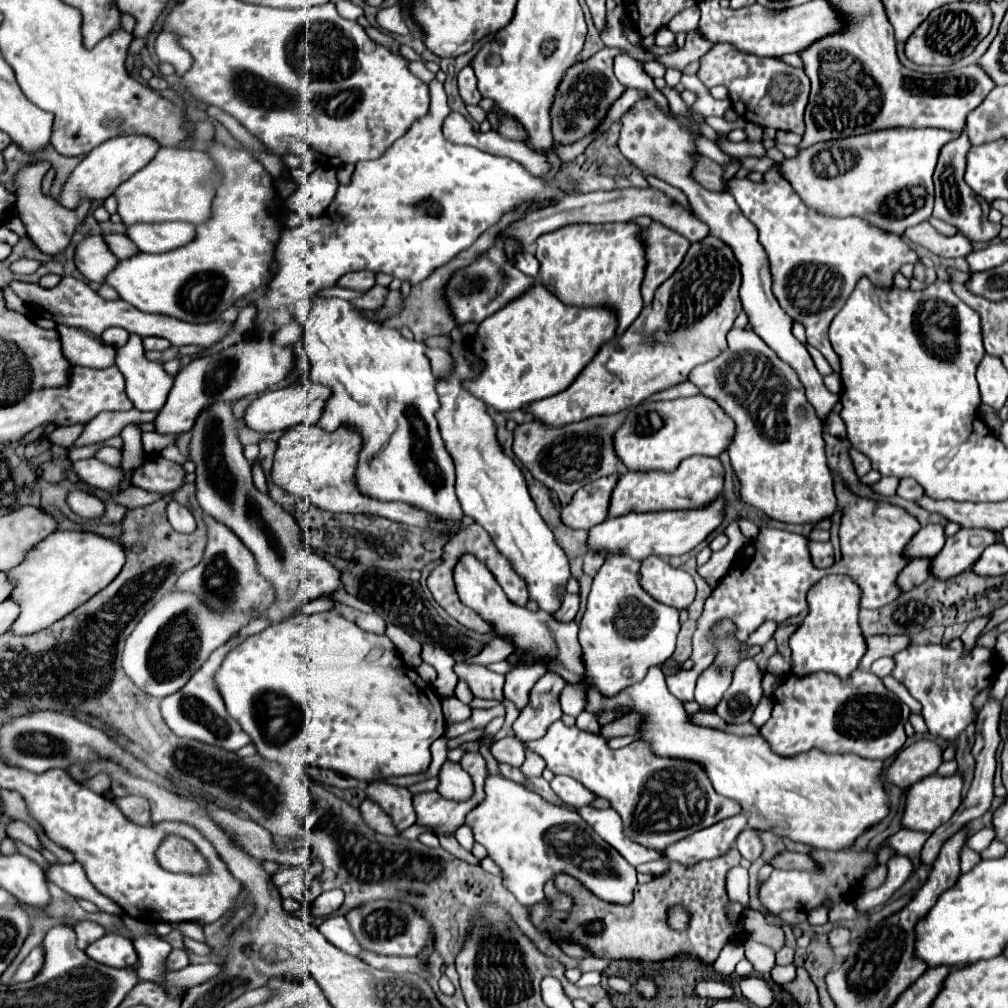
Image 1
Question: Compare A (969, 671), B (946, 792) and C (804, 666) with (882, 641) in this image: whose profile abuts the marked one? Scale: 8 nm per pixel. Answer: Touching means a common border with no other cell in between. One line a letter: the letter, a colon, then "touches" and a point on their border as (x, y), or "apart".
A: touches (902, 649)
B: apart
C: touches (865, 653)

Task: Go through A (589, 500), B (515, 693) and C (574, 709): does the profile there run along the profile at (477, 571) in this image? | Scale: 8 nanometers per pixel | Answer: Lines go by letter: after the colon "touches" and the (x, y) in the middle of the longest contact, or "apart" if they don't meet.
A: apart
B: touches (522, 666)
C: touches (575, 683)

